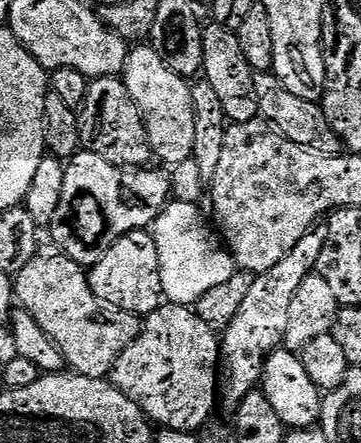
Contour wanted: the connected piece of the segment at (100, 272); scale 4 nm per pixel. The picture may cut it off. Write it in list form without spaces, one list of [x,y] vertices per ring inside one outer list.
[[[150,231],[130,232],[127,236],[117,238],[107,253],[96,264],[90,265],[87,281],[93,294],[110,308],[132,312],[140,318],[156,312],[165,297],[161,286],[161,258],[157,258],[157,246]]]

